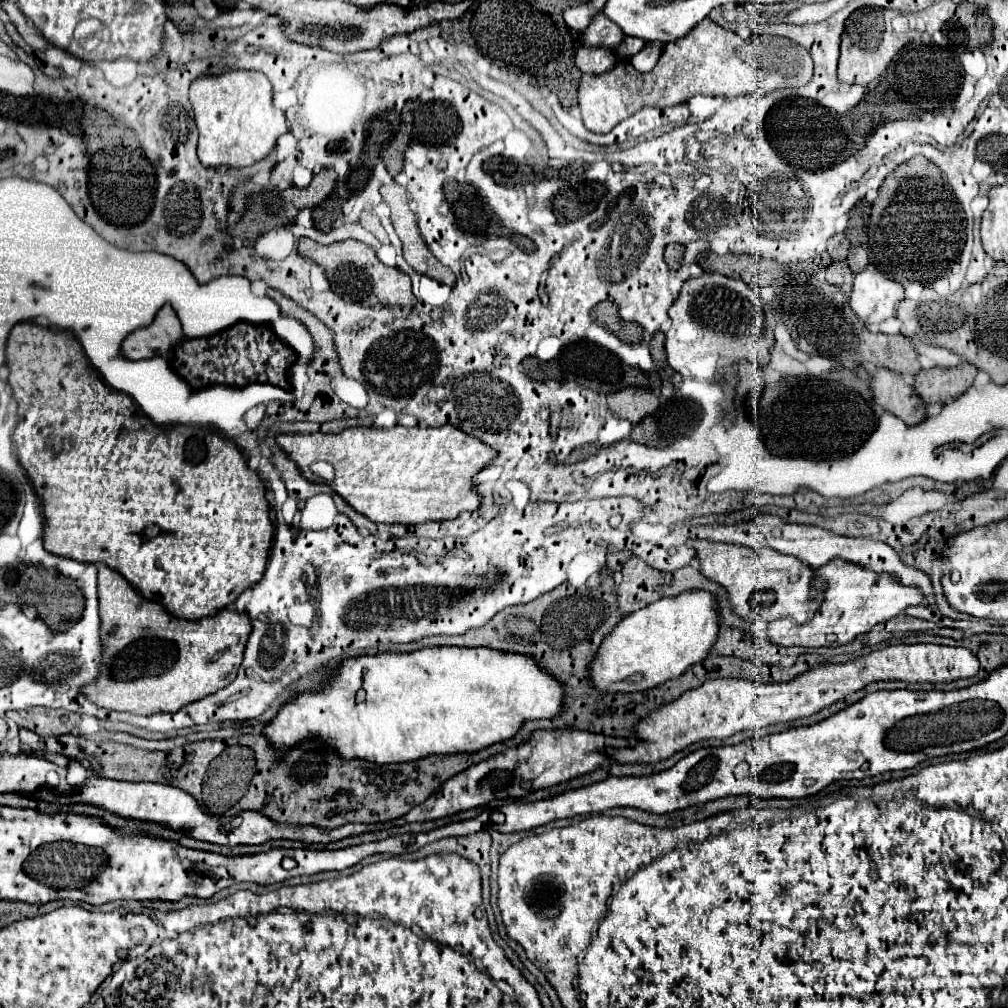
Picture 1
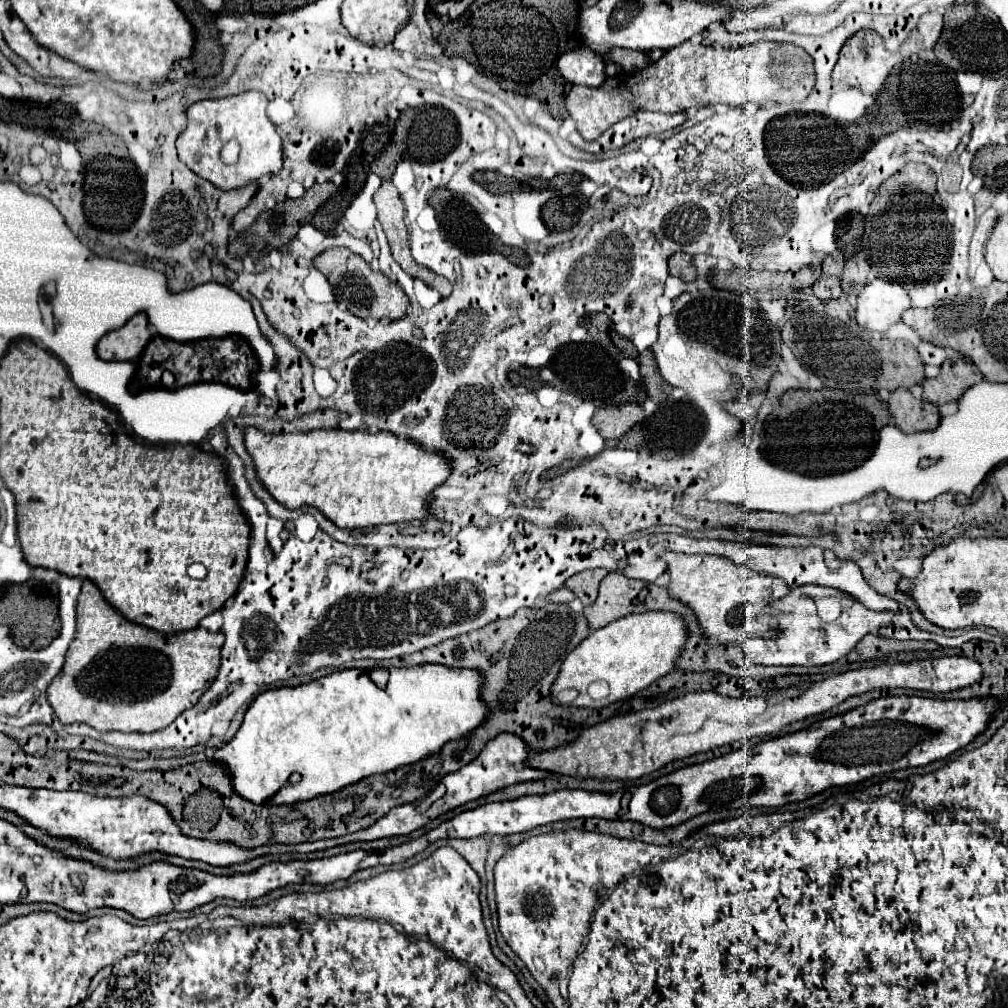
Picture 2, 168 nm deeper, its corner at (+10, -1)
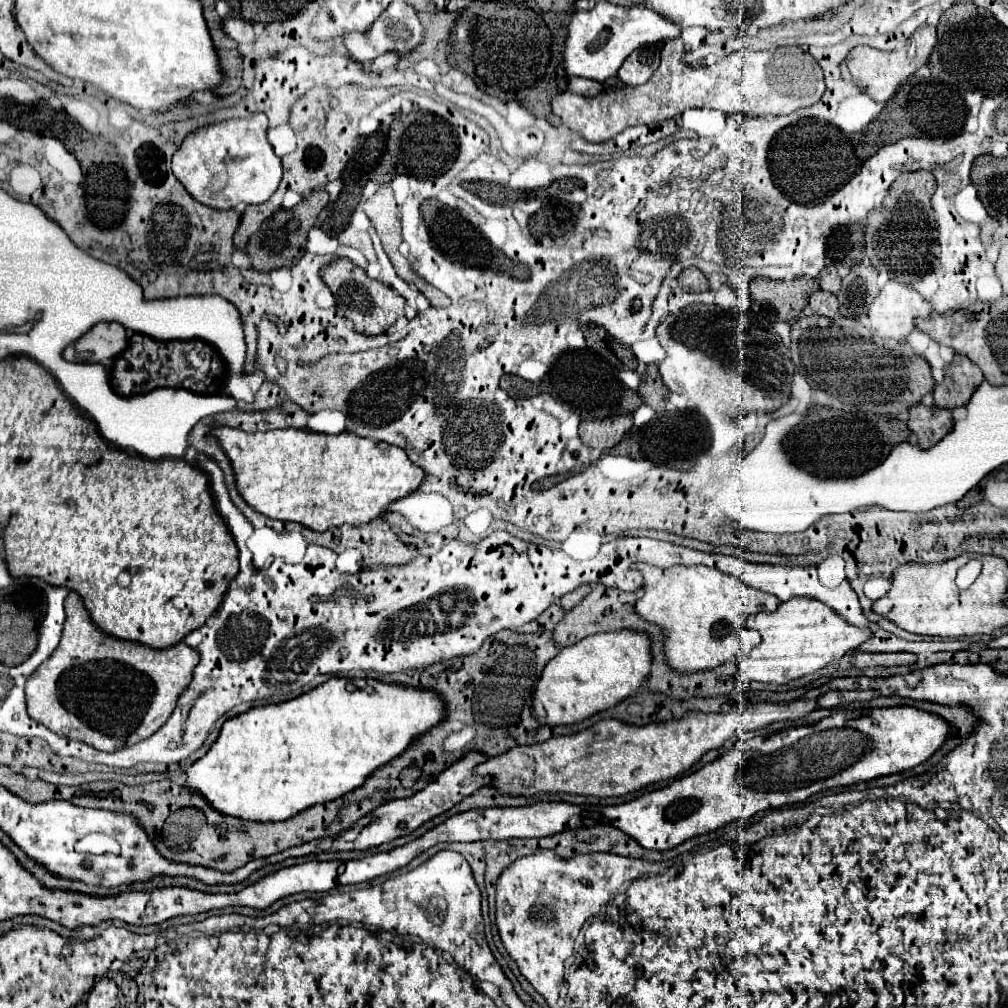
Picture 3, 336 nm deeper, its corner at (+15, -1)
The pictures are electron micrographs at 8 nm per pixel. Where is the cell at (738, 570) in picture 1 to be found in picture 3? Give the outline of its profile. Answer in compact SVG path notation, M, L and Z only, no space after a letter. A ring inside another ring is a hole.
M637 564L637 570L643 574L643 596L635 602L635 614L649 624L657 624L663 632L663 650L665 662L671 670L679 674L693 674L703 670L713 670L723 662L735 658L737 654L749 654L761 636L755 630L745 626L747 618L755 612L773 612L777 610L779 600L761 590L753 590L739 582L735 576L723 574L709 566L671 566L671 568L655 568L647 564Z

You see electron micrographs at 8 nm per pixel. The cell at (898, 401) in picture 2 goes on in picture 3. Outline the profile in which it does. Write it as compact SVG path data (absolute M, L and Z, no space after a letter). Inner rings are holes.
M917 404L909 410L909 420L907 426L911 434L915 436L917 446L921 448L933 448L949 430L953 430L953 416L951 410L941 410L941 408L927 408L923 404Z

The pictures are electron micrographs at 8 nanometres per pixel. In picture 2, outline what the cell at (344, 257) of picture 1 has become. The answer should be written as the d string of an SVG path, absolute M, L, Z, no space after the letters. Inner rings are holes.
M328 248L320 256L314 258L314 266L328 278L328 282L334 288L334 298L338 304L342 304L346 310L360 318L382 318L388 316L390 320L398 320L406 314L408 296L402 292L398 284L394 284L390 278L386 278L382 272L376 272L368 266L368 262L350 252L348 248Z

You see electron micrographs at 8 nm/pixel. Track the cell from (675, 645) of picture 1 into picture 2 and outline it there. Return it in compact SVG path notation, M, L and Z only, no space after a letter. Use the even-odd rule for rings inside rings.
M652 610L650 614L628 614L618 622L592 630L590 636L566 656L552 694L566 688L578 690L578 698L574 700L578 708L604 708L630 698L672 670L686 640L688 628L680 614Z

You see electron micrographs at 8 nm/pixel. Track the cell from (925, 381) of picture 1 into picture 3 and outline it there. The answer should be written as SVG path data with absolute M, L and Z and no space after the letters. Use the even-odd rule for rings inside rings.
M955 354L953 364L945 370L943 382L933 390L935 406L949 410L965 406L983 380L983 372L977 364L973 364L967 356Z

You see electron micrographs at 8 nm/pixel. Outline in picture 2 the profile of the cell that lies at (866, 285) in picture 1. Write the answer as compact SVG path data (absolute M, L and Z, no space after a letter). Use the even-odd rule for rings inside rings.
M872 280L858 294L856 322L870 332L884 332L888 326L900 320L906 308L910 308L910 298L900 284Z

